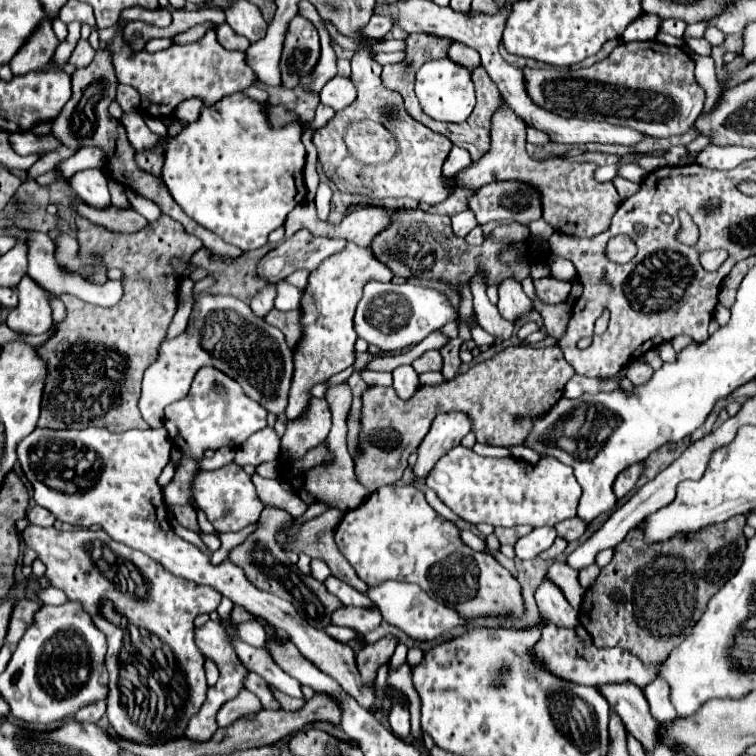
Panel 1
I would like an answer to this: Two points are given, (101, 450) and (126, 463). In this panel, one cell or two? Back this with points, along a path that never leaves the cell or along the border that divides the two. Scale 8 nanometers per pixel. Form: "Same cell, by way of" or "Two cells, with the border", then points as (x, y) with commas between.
Same cell, by way of (119, 466)

